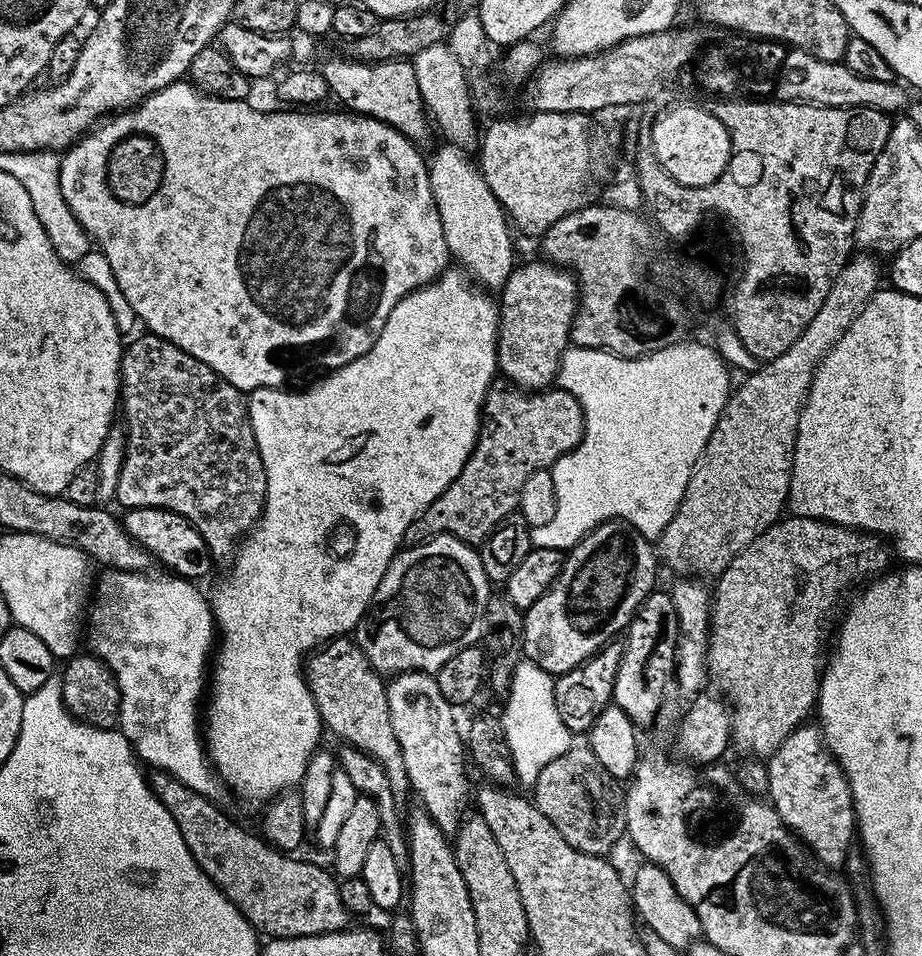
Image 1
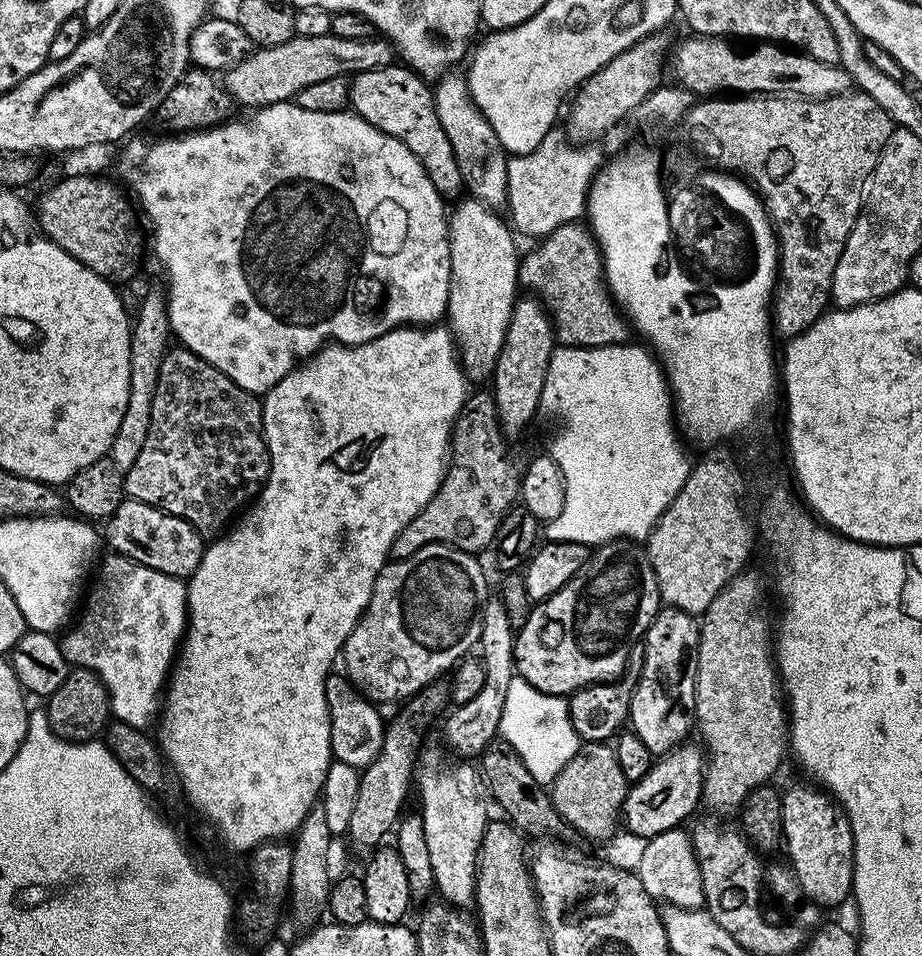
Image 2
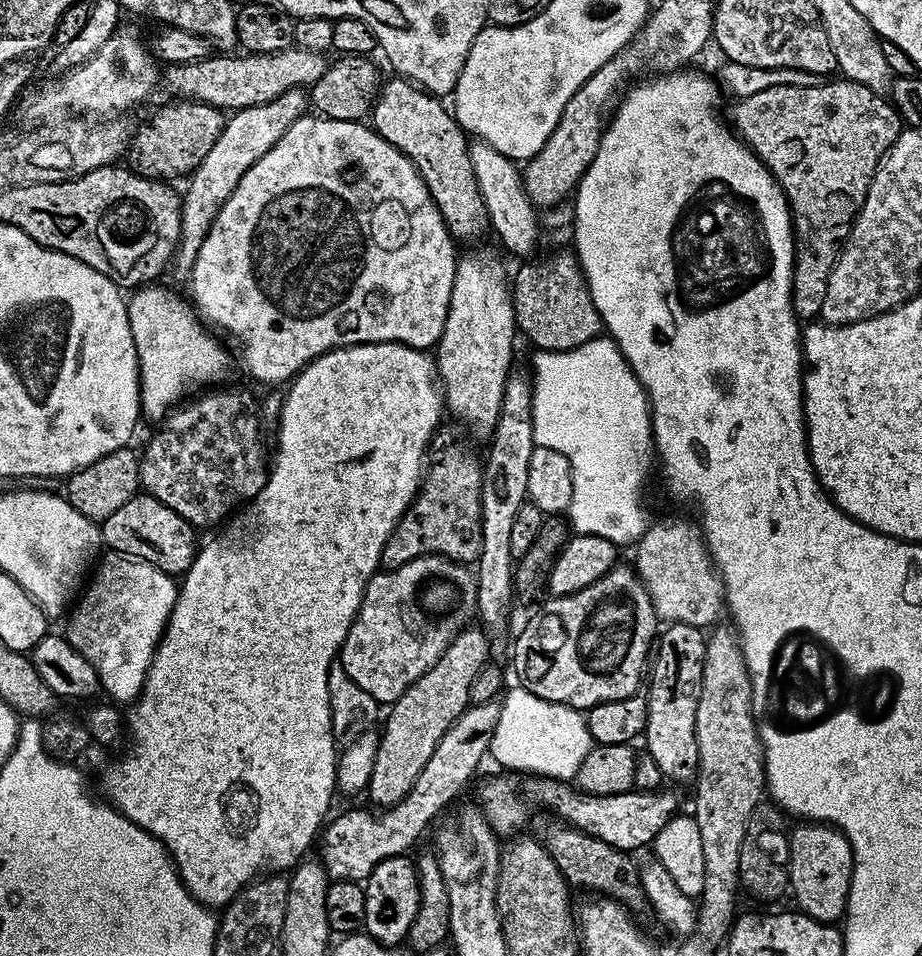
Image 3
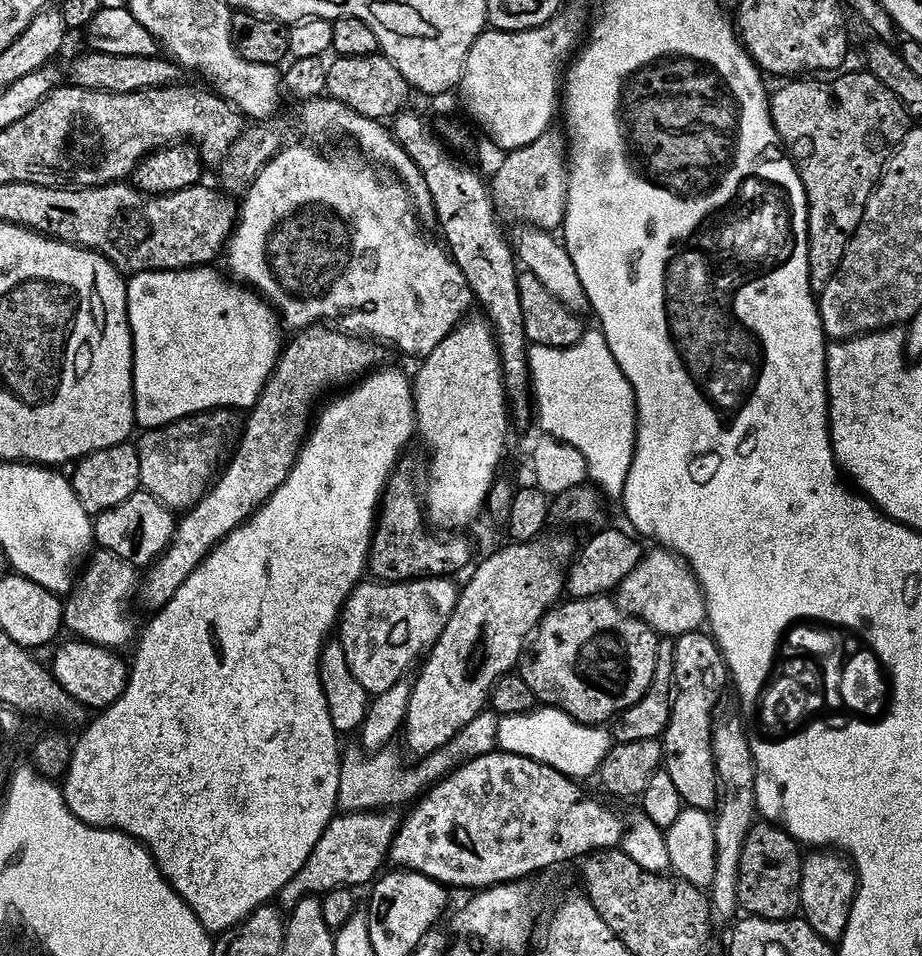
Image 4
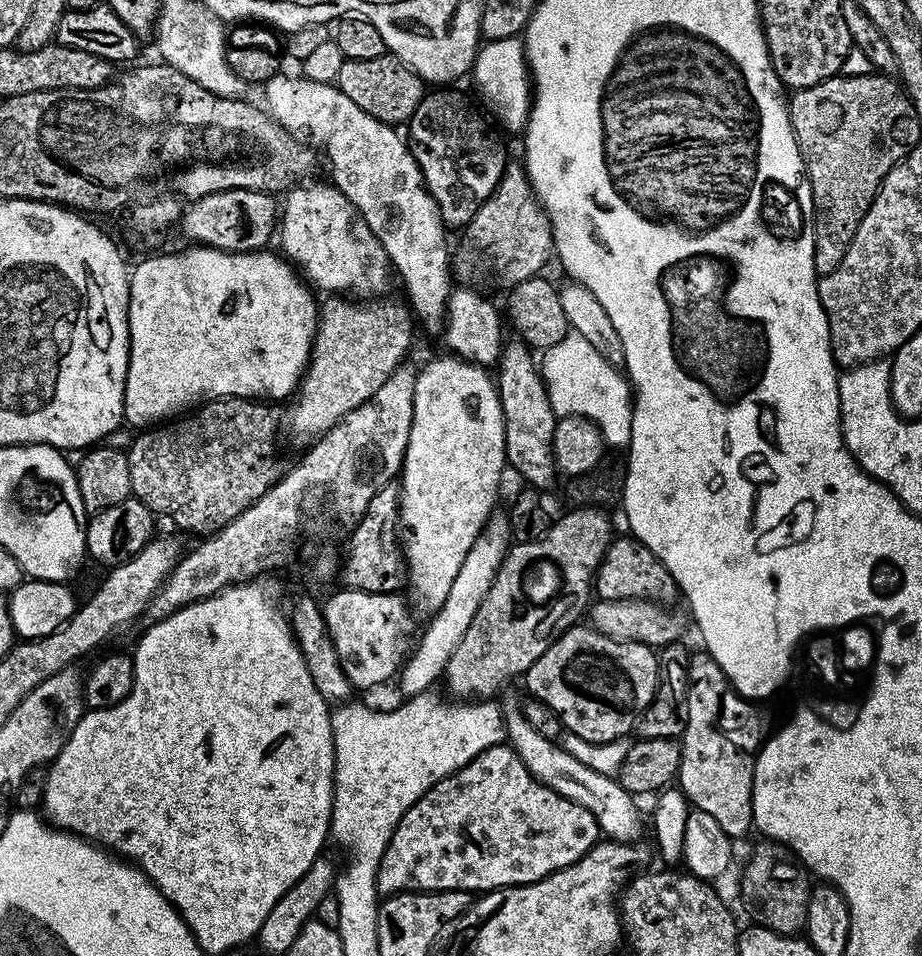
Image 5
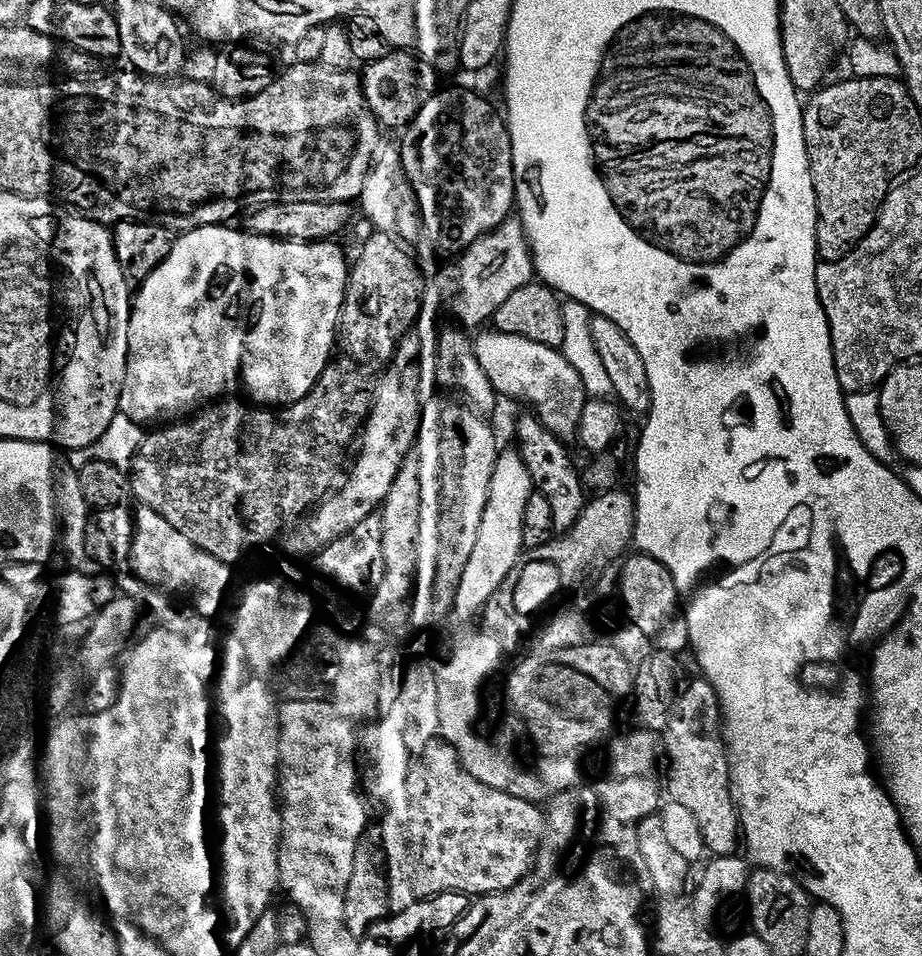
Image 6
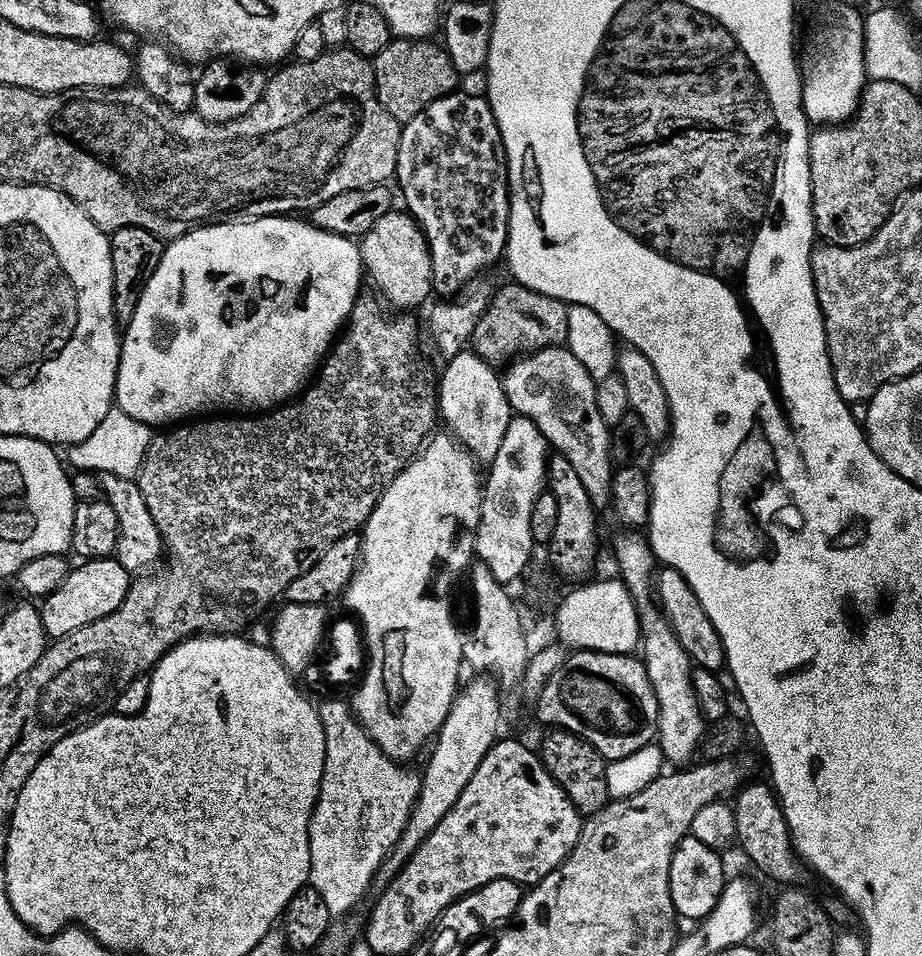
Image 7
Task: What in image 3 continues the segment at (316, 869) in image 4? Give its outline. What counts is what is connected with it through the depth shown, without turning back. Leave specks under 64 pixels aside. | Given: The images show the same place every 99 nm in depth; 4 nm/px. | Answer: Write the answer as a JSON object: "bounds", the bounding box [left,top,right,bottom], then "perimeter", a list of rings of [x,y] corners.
{"bounds":[318,699,501,881],"perimeter":[[[494,699],[469,706],[458,718],[458,722],[454,722],[454,726],[450,726],[450,730],[442,734],[442,742],[434,746],[430,762],[422,766],[418,782],[414,782],[410,794],[406,794],[402,802],[381,812],[352,808],[341,816],[333,815],[327,821],[318,840],[318,859],[333,881],[367,881],[378,862],[405,855],[409,851],[407,848],[415,846],[416,839],[431,826],[432,819],[471,782],[480,763],[486,760],[491,738],[497,729],[500,705],[501,701]]]}

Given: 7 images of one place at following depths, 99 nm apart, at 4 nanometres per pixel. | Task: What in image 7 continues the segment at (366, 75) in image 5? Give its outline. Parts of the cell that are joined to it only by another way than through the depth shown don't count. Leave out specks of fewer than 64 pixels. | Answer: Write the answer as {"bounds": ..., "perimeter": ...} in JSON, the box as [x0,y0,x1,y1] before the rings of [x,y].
{"bounds":[371,38,461,122],"perimeter":[[[394,38],[377,56],[371,57],[376,83],[378,102],[395,120],[407,122],[414,114],[421,112],[430,102],[443,96],[450,96],[457,91],[461,83],[460,73],[454,70],[454,62],[445,54],[439,43],[431,44],[431,39],[405,40]]]}

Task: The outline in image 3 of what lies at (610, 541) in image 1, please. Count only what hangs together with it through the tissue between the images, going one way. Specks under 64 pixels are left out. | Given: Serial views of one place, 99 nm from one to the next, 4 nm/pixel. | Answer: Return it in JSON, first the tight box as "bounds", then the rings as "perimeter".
{"bounds":[512,562,658,710],"perimeter":[[[624,562],[617,563],[615,568],[611,568],[598,582],[586,586],[569,596],[554,596],[545,599],[539,605],[540,612],[536,612],[528,620],[528,625],[520,632],[520,637],[516,640],[516,645],[512,648],[512,668],[516,671],[519,687],[525,688],[530,694],[537,695],[546,702],[564,704],[566,707],[577,710],[587,710],[602,702],[614,702],[615,700],[625,700],[631,696],[637,695],[641,691],[642,681],[646,676],[646,665],[650,660],[650,649],[658,636],[658,617],[654,606],[650,602],[650,594],[644,589],[644,584],[637,576],[635,567],[624,565]]]}

